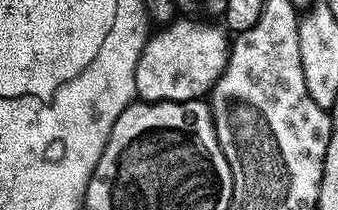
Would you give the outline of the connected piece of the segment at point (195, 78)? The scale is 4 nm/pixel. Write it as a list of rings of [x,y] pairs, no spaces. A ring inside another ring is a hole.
[[[177,20],[157,30],[160,31],[157,34],[155,31],[149,37],[138,60],[136,98],[142,102],[189,102],[195,98],[203,99],[226,68],[229,35],[219,25],[207,24],[202,20]]]

